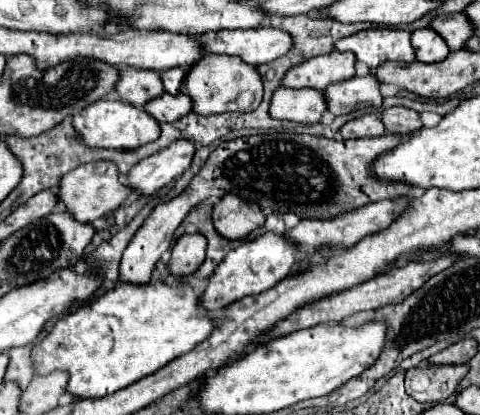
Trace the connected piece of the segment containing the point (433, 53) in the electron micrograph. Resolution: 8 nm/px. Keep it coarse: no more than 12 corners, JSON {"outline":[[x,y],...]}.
{"outline":[[429,28],[415,30],[417,62],[441,62],[449,48]]}

